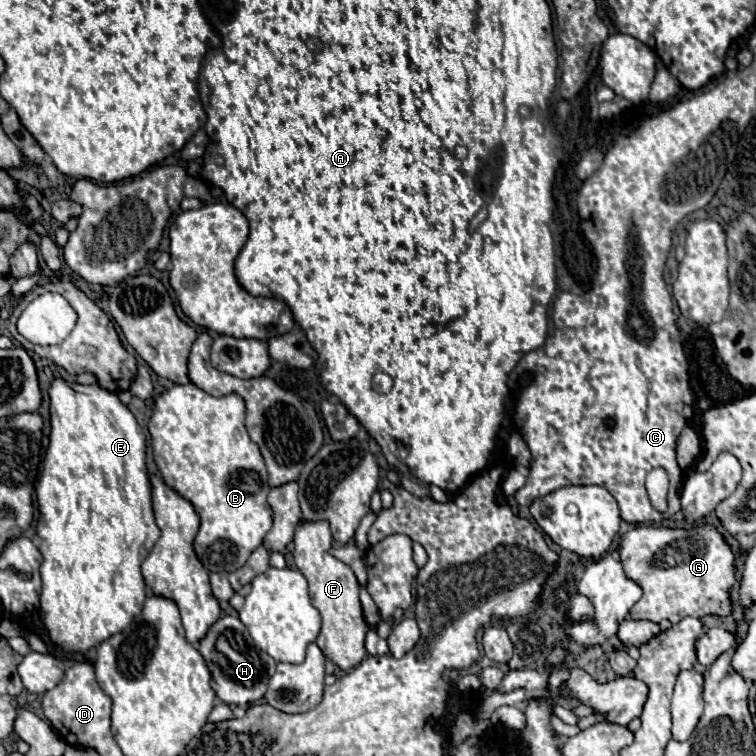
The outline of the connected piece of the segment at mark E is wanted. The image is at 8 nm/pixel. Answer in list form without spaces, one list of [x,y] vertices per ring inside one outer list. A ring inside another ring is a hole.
[[[54,379],[50,385],[50,423],[50,447],[36,487],[40,509],[36,533],[42,539],[40,553],[44,559],[40,565],[40,611],[52,643],[68,653],[86,653],[110,635],[124,631],[142,613],[146,583],[140,565],[158,541],[160,529],[152,513],[144,433],[116,393],[96,383],[80,385]]]

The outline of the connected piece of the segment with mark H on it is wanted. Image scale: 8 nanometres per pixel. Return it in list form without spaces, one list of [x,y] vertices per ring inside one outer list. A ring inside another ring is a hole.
[[[230,615],[220,617],[212,625],[208,635],[200,641],[198,651],[204,657],[206,667],[212,675],[212,689],[216,697],[228,705],[248,707],[254,701],[260,701],[266,693],[268,679],[276,671],[276,661],[270,655],[256,649],[254,641],[250,639],[246,627],[238,617],[230,617]]]

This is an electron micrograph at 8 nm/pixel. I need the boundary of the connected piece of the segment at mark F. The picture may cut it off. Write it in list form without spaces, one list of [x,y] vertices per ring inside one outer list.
[[[326,521],[298,525],[296,535],[294,535],[294,553],[292,555],[294,555],[298,571],[308,581],[312,605],[318,609],[318,613],[322,617],[322,631],[316,639],[316,645],[326,655],[326,659],[330,659],[336,667],[340,667],[342,671],[350,671],[366,657],[364,637],[366,637],[368,625],[364,621],[362,605],[358,599],[360,585],[358,585],[352,569],[328,553],[330,547],[332,547],[332,535],[330,535]]]

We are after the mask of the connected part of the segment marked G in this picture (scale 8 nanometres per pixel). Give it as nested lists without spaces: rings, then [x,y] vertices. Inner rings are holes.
[[[638,525],[618,539],[616,549],[620,553],[626,577],[634,579],[644,591],[640,601],[630,609],[632,619],[650,619],[654,623],[668,619],[670,623],[678,623],[684,617],[704,617],[708,613],[728,615],[728,589],[734,585],[734,553],[712,525],[694,525],[692,529]]]

